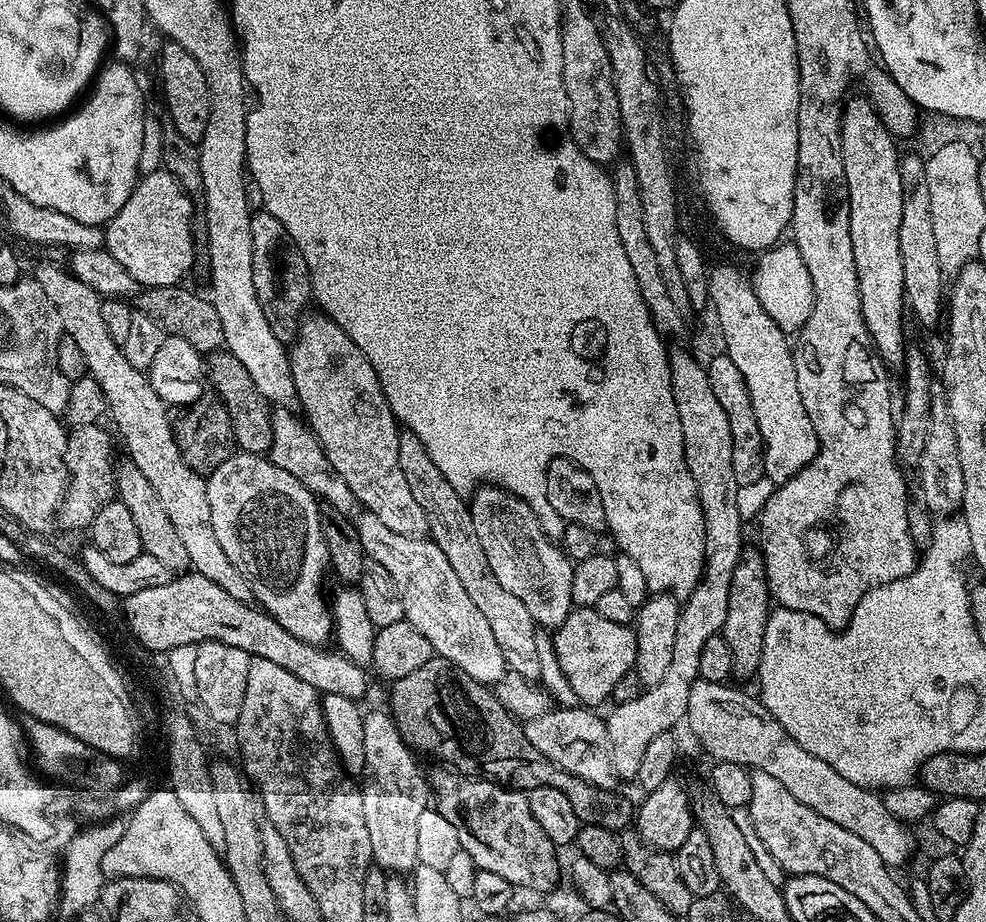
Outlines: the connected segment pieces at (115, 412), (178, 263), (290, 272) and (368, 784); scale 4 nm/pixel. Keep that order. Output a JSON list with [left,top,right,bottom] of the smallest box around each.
[[34,264,253,601],[103,170,196,289],[250,210,313,346],[359,711,430,874]]

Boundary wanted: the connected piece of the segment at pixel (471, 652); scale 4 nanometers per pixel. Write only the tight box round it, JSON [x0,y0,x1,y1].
[354,510,506,685]

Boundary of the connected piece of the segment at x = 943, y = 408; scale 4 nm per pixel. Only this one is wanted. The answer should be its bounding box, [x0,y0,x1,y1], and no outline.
[914,382,964,518]

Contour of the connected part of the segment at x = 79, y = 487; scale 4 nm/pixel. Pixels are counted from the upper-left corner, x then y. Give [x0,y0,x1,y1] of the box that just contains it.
[58,424,116,529]

